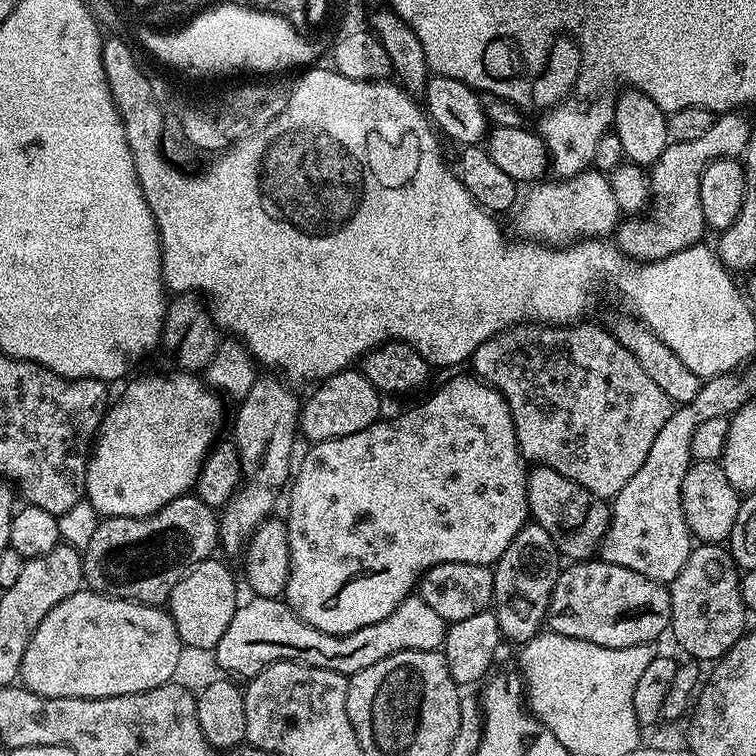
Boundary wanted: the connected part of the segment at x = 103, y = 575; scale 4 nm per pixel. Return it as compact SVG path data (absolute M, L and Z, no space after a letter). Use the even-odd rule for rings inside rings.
M185 494L149 516L109 516L101 519L93 538L82 552L84 578L91 591L119 596L121 600L138 600L142 604L164 606L174 586L178 586L188 570L209 559L217 548L217 513L204 504L199 496Z

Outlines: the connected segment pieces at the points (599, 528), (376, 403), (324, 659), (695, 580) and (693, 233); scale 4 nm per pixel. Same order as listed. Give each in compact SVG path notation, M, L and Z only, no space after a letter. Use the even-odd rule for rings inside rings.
M536 466L528 474L528 511L531 519L554 542L561 557L572 562L589 559L597 551L608 529L610 519L609 501L590 494L578 482L558 474L558 470ZM569 556L569 557L568 557Z
M345 370L334 374L329 380L315 385L316 393L307 401L303 401L300 409L299 431L308 442L346 438L346 434L358 434L358 430L366 430L366 426L375 424L381 419L381 393L368 381L360 370Z
M418 594L407 596L392 613L382 618L382 622L362 626L362 630L354 630L345 636L326 634L310 626L283 599L252 598L249 604L241 603L237 607L230 626L226 626L226 634L222 634L214 651L217 665L223 671L225 668L226 671L233 672L228 673L233 677L257 676L267 664L272 664L275 660L309 664L351 677L352 673L366 670L366 666L374 666L374 662L382 662L382 658L390 658L399 652L437 651L445 643L448 627L446 621L431 606L426 606L426 602Z
M697 543L686 558L686 566L673 578L670 636L696 662L715 662L738 642L746 631L744 599L740 593L742 576L736 559L724 544Z
M740 110L719 113L713 119L710 130L702 134L702 138L694 138L694 142L669 142L665 146L650 168L650 192L654 197L652 216L640 218L645 220L625 219L614 232L615 243L624 255L641 262L664 260L670 254L705 239L706 225L700 201L700 179L705 166L711 160L743 157L746 142L750 142L750 130L754 127L753 121L748 121L744 114Z

